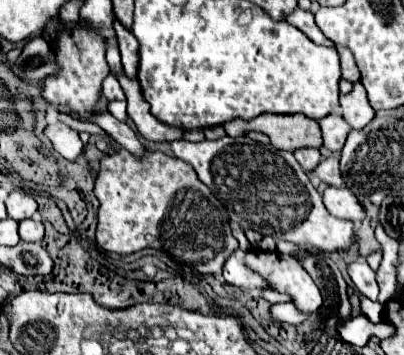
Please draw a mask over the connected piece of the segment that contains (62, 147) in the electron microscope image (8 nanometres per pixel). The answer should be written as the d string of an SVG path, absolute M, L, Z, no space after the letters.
M61 121L51 123L45 129L45 135L51 139L55 151L59 155L63 155L67 161L75 161L83 151L83 143L79 139L79 133Z

